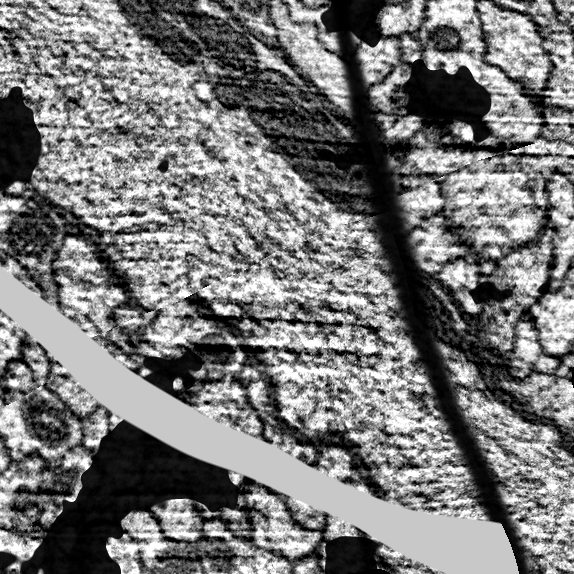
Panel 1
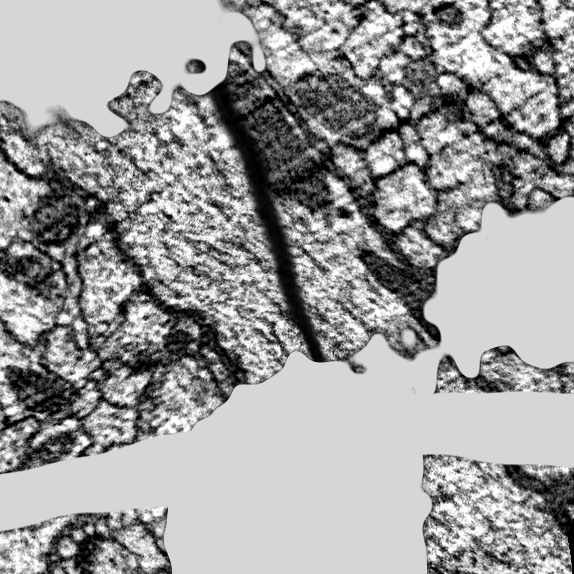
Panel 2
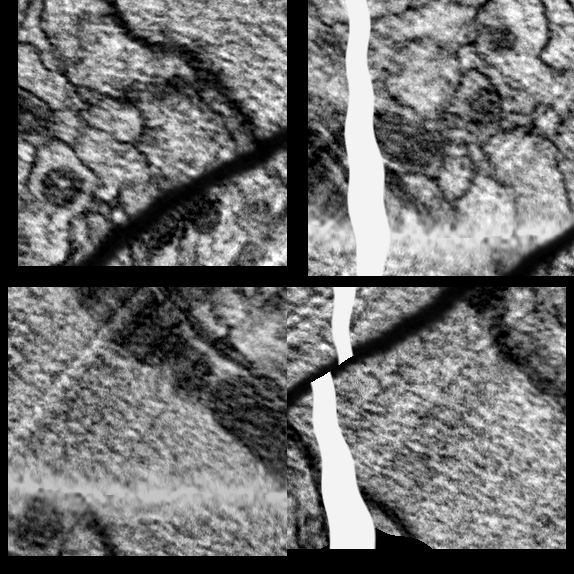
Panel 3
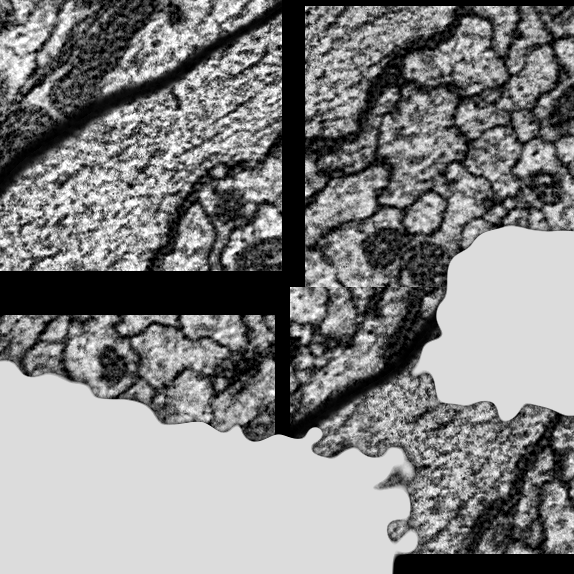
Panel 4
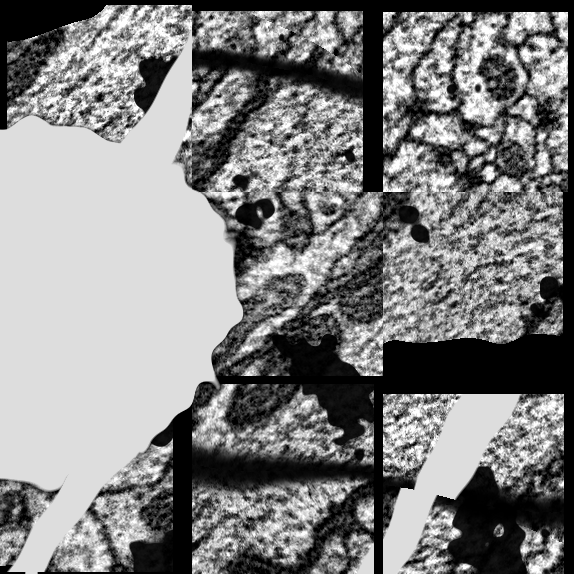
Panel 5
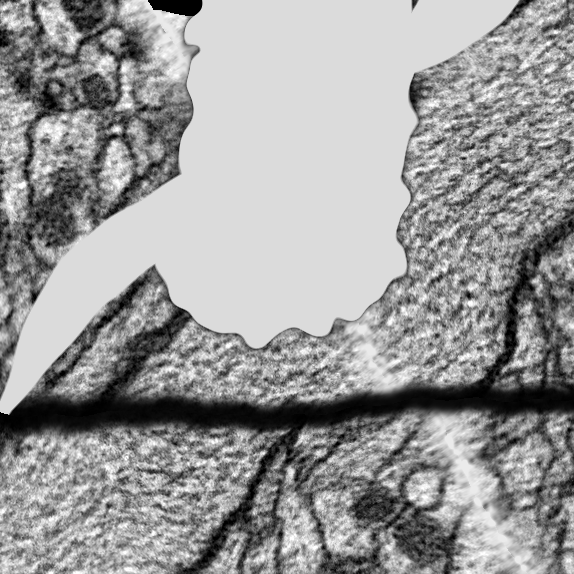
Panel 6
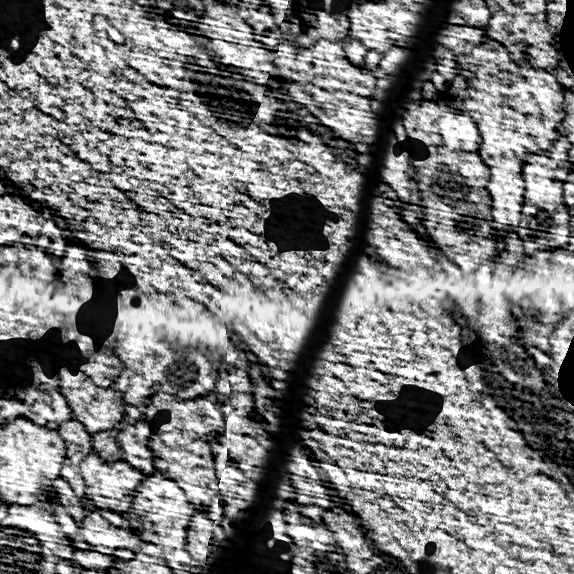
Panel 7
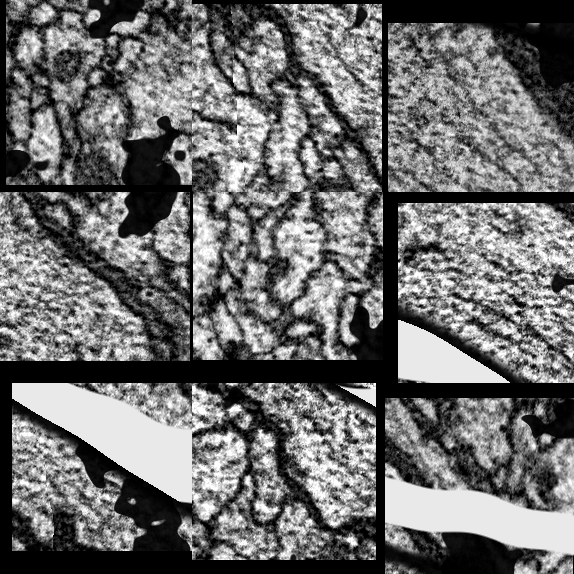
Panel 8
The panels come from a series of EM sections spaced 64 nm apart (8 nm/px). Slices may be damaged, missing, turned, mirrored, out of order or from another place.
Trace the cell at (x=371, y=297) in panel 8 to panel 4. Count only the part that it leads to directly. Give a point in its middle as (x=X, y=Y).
(x=365, y=253)

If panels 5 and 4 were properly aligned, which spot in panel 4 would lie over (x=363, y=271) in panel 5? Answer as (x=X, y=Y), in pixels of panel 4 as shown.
(x=66, y=61)

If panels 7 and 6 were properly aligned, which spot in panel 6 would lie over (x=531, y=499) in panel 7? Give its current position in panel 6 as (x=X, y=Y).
(x=37, y=480)

